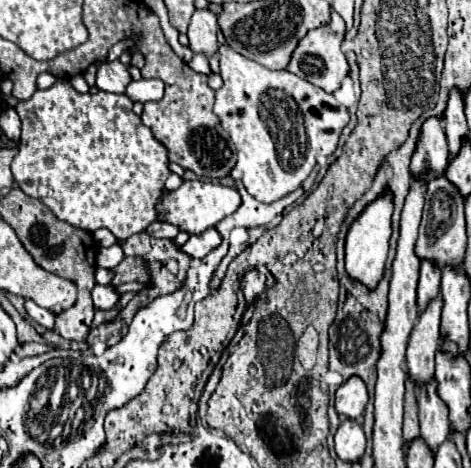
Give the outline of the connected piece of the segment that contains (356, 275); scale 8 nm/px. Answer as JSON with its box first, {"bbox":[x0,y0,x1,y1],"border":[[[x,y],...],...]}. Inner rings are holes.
{"bbox":[346,189,392,291],"border":[[[384,189],[384,193],[368,203],[364,211],[356,217],[356,221],[350,225],[346,233],[346,273],[350,279],[362,283],[368,291],[376,289],[380,279],[384,277],[384,267],[386,267],[386,257],[388,257],[388,247],[390,247],[390,237],[392,237],[392,191]]]}

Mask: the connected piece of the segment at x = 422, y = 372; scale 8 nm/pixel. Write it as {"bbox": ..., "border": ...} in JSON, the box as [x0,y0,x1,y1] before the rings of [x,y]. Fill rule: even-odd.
{"bbox":[406,297,444,385],"border":[[[436,297],[436,301],[418,315],[418,323],[408,341],[406,365],[416,385],[428,383],[434,375],[434,353],[440,339],[440,305],[444,305],[444,301]]]}

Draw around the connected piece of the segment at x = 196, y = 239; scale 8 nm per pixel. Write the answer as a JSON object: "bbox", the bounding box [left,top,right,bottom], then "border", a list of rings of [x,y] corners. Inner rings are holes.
{"bbox":[180,229,220,259],"border":[[[206,229],[200,235],[190,235],[190,239],[180,247],[180,251],[186,253],[186,255],[190,255],[190,257],[202,259],[204,255],[208,255],[218,245],[220,245],[218,231],[216,229]]]}

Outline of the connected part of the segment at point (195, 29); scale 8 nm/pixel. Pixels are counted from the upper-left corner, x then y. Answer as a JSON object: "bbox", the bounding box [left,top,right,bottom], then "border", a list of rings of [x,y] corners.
{"bbox":[188,11,218,57],"border":[[[194,11],[188,27],[188,39],[190,49],[194,53],[204,53],[206,57],[214,55],[218,51],[218,21],[212,11]]]}

